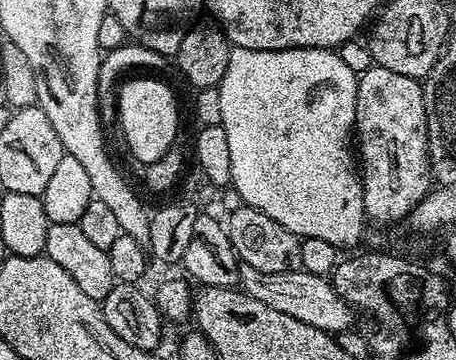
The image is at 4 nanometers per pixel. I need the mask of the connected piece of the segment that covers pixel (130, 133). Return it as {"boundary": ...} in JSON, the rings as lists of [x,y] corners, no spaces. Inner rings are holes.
{"boundary":[[[137,75],[134,81],[120,86],[117,96],[117,117],[125,145],[142,166],[155,163],[167,155],[177,141],[177,97],[165,81],[156,81],[153,75]]]}

